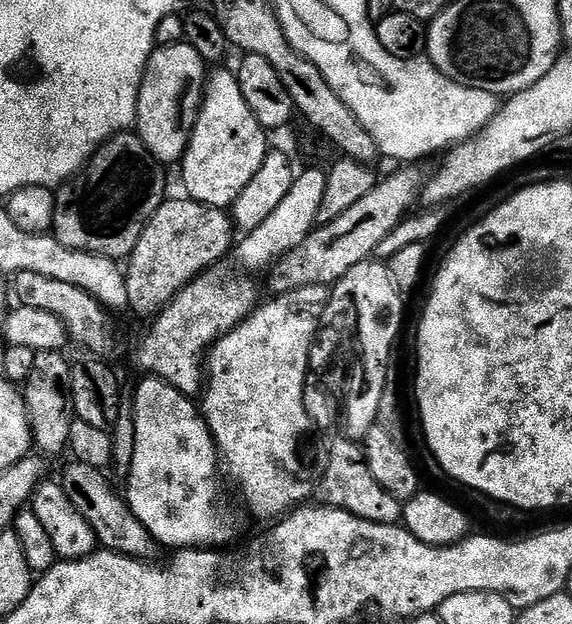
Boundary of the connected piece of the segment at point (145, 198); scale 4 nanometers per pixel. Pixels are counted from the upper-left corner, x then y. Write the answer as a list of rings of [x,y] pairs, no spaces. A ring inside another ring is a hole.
[[[135,134],[113,135],[93,153],[83,171],[73,175],[55,192],[54,238],[71,251],[85,251],[113,261],[124,261],[132,256],[144,226],[160,208],[160,194],[164,191],[147,162],[144,145]]]

